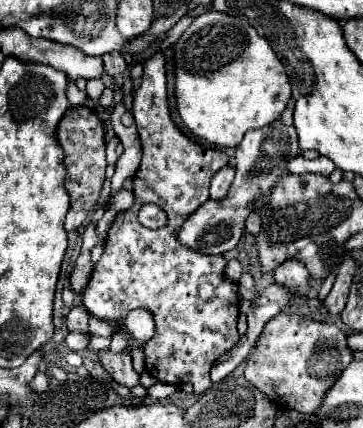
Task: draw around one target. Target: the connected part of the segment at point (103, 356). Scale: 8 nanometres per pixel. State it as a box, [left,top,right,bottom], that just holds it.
[99,349,139,389]

